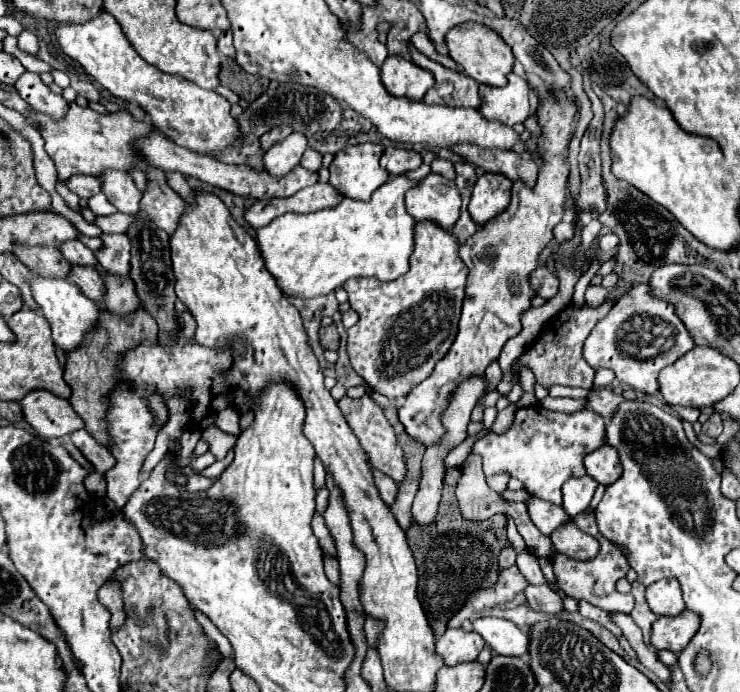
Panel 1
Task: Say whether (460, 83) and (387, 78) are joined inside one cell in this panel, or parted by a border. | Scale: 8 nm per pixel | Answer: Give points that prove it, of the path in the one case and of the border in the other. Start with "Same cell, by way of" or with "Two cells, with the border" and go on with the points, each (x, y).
Two cells, with the border (407, 55), (418, 66), (433, 72), (435, 84), (426, 92), (425, 99)

